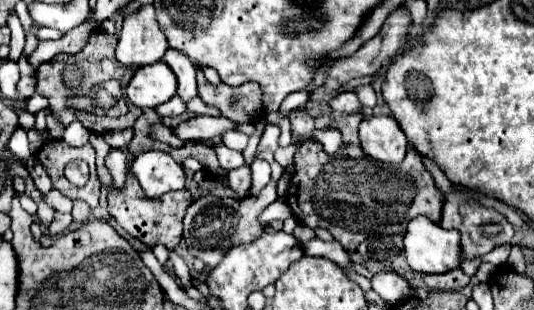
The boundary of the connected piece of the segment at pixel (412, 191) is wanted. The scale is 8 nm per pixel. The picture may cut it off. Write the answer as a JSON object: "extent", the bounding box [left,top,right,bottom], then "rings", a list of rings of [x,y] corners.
{"extent":[285,113,443,253],"rings":[[[355,113],[335,125],[343,133],[343,147],[335,155],[327,155],[317,141],[303,141],[297,147],[291,187],[285,197],[297,221],[311,229],[329,229],[347,253],[353,253],[371,233],[405,235],[407,223],[417,215],[439,223],[443,205],[443,197],[415,149],[409,149],[405,159],[397,165],[379,163],[363,153],[357,135],[361,119],[363,113]]]}

